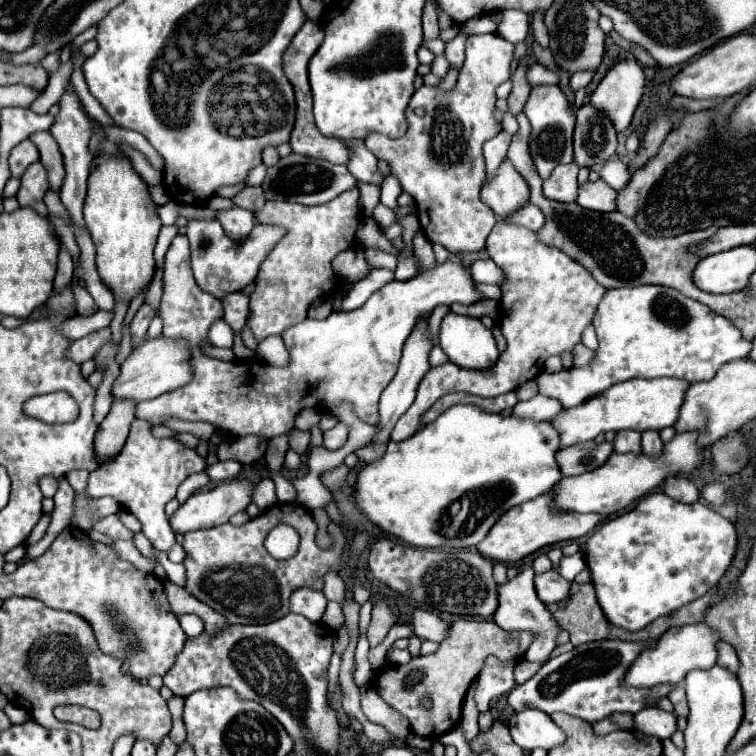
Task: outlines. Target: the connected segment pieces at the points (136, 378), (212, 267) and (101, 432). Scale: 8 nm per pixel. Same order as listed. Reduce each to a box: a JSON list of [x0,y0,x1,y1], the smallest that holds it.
[[113,339,191,403],[187,221,287,299],[95,401,135,465]]

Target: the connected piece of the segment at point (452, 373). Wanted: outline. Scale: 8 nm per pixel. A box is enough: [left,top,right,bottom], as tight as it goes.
[391,219,607,441]

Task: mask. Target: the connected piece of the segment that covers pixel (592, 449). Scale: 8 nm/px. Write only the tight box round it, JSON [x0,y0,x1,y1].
[555,441,613,477]

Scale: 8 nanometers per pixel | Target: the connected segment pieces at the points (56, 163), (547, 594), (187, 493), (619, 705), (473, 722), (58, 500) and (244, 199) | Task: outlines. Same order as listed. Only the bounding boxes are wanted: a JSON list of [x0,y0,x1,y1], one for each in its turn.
[[29,131,63,189],[535,571,571,605],[177,471,209,503],[509,641,671,723],[459,681,480,741],[27,477,75,559],[233,187,265,213]]

